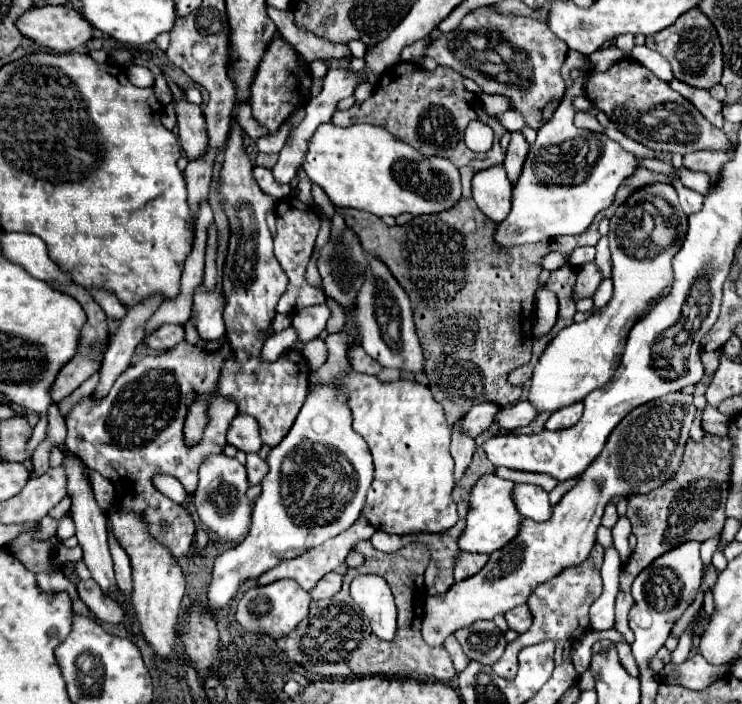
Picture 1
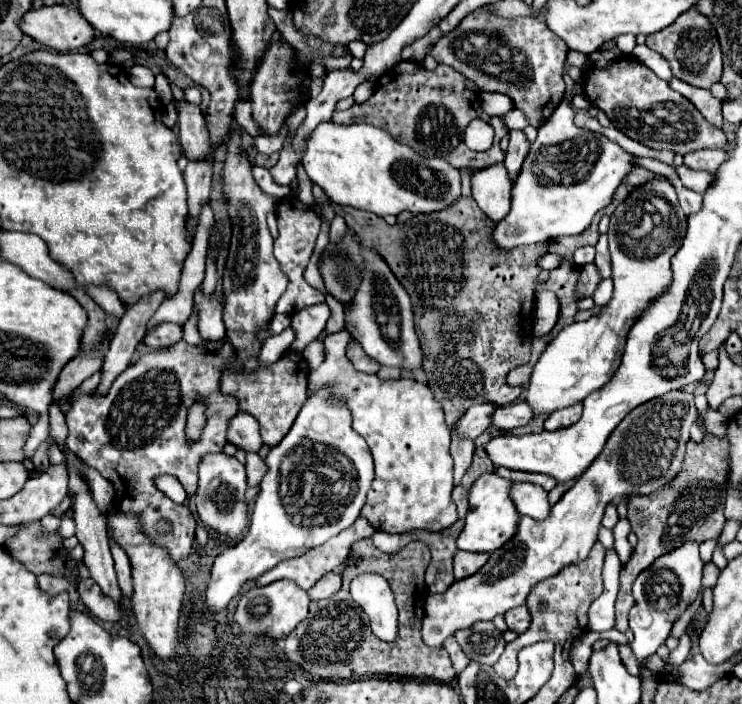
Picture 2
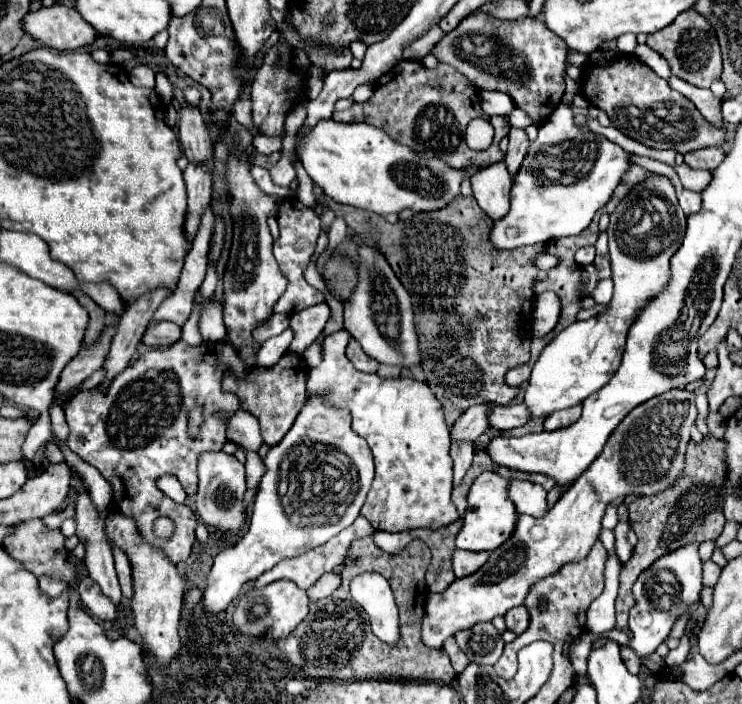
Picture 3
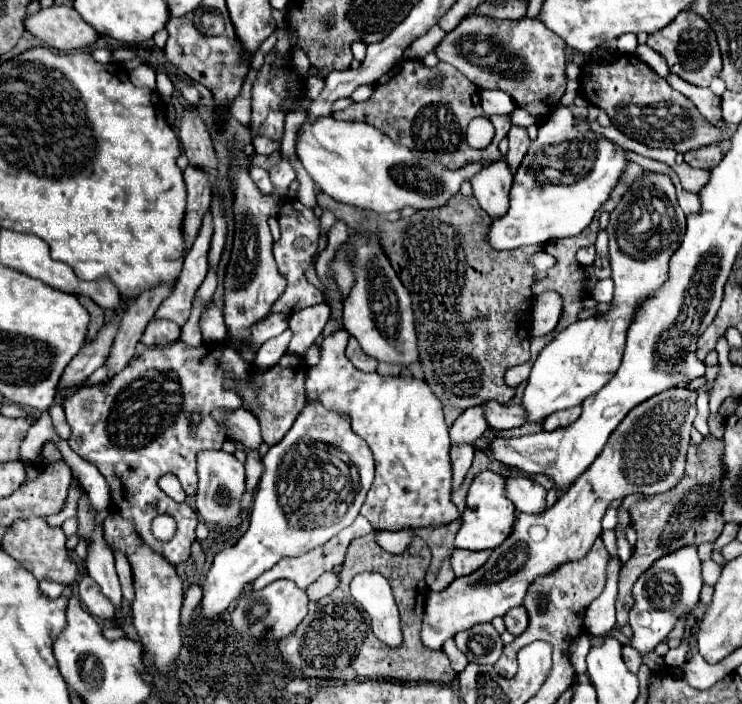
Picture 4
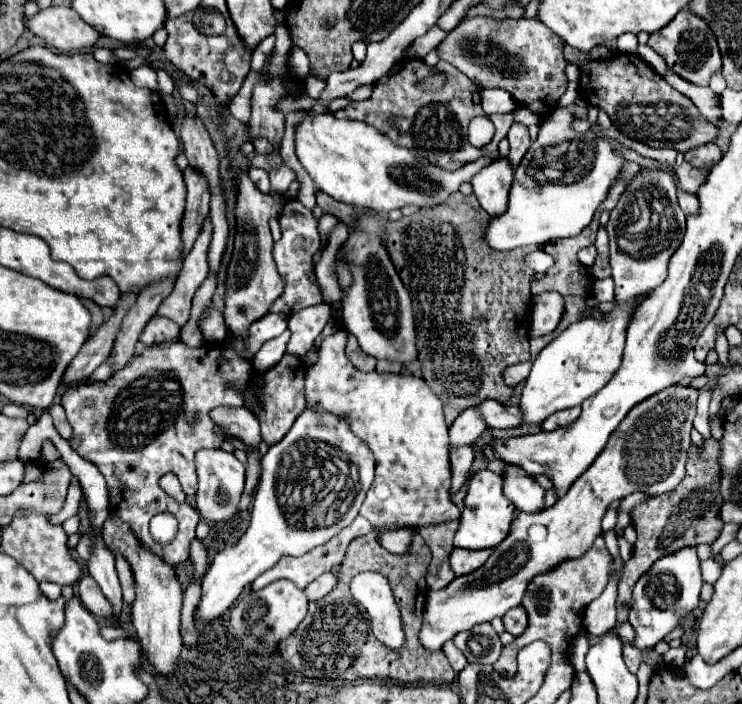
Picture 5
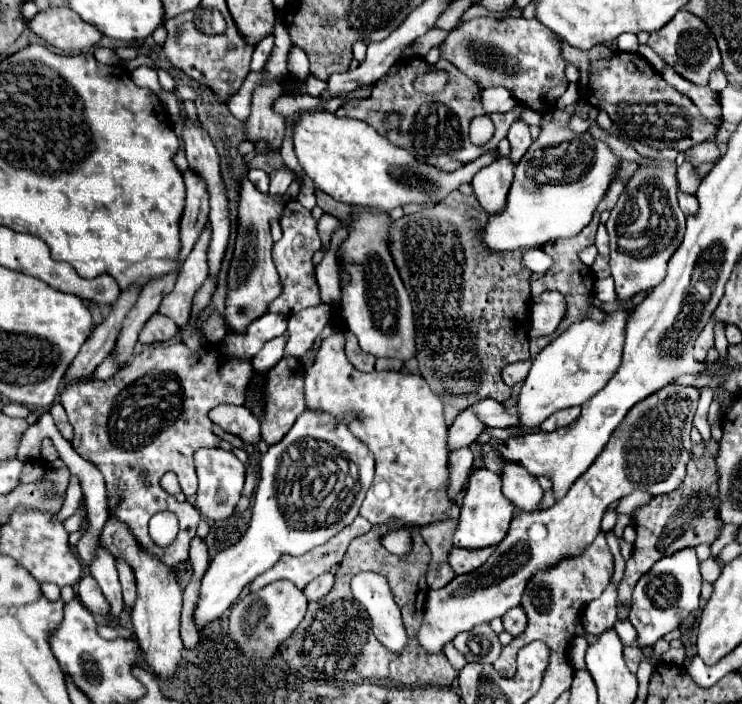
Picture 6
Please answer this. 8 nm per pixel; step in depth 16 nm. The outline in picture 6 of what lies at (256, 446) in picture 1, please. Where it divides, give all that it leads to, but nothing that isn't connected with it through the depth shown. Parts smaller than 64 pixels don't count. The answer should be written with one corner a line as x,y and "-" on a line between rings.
234,404
216,406
210,410
210,420
220,424
226,432
240,436
250,444
260,440
260,420
246,406

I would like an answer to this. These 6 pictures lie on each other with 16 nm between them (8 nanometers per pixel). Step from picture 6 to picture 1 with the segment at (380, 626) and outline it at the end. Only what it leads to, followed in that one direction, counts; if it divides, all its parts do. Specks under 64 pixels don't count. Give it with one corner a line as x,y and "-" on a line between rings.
360,574
350,584
354,602
368,616
372,632
382,640
394,640
396,636
396,604
392,604
392,592
388,582
376,574

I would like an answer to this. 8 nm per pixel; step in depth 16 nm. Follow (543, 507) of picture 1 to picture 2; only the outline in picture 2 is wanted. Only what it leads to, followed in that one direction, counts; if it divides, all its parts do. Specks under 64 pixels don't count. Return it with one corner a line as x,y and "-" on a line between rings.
512,482
510,496
512,496
512,502
516,504
516,510
520,514
540,520
540,518
546,518
550,512
548,492
544,492
544,488
536,486
536,484

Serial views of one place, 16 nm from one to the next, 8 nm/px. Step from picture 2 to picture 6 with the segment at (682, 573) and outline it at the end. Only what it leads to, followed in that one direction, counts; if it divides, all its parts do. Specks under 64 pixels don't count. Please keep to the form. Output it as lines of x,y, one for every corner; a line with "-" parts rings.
684,548
672,556
658,560
652,566
652,572
646,572
638,580
638,584
634,588
634,596
632,596
630,622
634,624
634,628
638,632
640,648
654,646
654,642
658,638
680,628
680,624
694,610
698,610
700,584
702,584
702,576
700,576
700,566
698,566
698,558
696,558
694,548

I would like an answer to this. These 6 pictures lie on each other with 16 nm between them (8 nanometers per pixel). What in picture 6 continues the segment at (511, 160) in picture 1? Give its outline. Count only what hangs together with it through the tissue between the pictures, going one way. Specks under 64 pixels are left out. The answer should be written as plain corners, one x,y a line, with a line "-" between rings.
514,120
514,124
510,126
508,130
508,136
510,140
510,146
512,146
512,154
510,158
514,160
514,164
518,164
518,160
524,156
524,152
530,148
532,144
532,138
530,138
530,126
522,120

